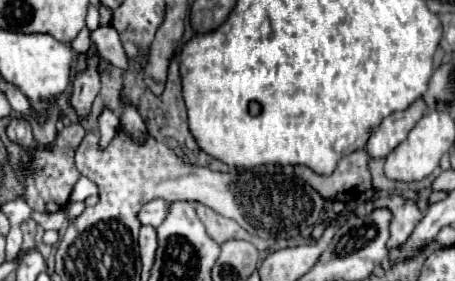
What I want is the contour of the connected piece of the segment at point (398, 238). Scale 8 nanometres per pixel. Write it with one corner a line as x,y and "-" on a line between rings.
390,195
390,197
384,197
384,199
376,199
376,201
368,201
364,203
356,215
368,215
370,211
374,209
388,209
392,213
392,225
390,225
390,241
388,241
388,247
398,247
402,245
412,229
416,227
416,223
422,219
422,213
420,209
416,207
414,201
406,201
404,197
400,195

